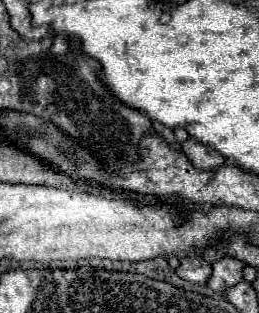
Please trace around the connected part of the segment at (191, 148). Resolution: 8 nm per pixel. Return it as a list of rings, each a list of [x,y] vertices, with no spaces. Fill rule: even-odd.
[[[189,137],[187,141],[183,141],[181,145],[183,153],[191,159],[191,163],[197,167],[197,169],[203,169],[203,171],[211,171],[211,169],[217,169],[219,165],[225,163],[225,157],[221,153],[217,153],[213,147],[207,147],[205,143],[199,143],[197,139]]]

